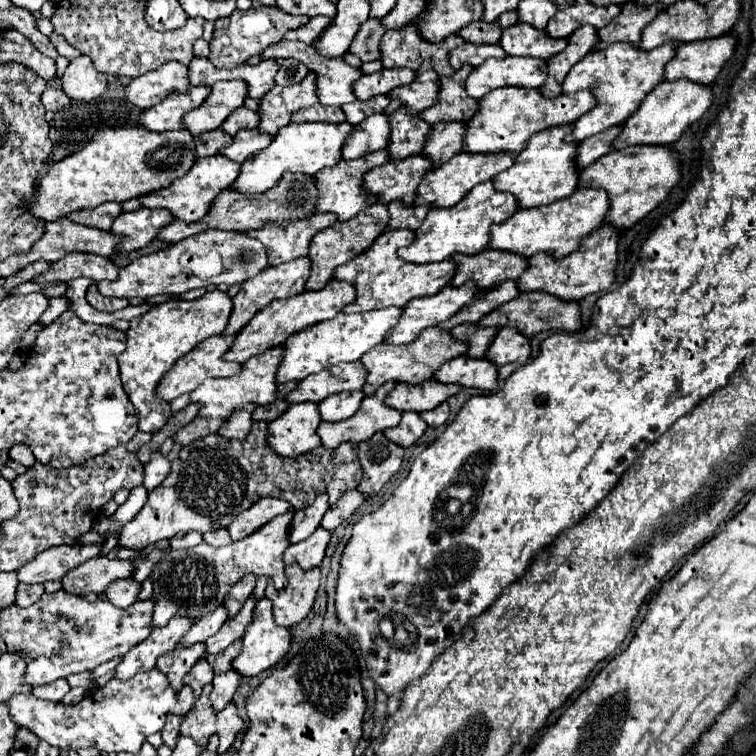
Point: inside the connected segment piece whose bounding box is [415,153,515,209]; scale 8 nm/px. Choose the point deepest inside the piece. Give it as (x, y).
(445, 186)

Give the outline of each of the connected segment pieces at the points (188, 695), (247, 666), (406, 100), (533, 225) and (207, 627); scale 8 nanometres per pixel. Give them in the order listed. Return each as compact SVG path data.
M183 687L179 693L177 693L177 705L173 707L171 713L175 715L185 715L191 707L193 707L195 699L193 699L193 691L189 687Z
M267 597L257 603L253 621L247 625L241 643L241 653L233 659L231 669L245 677L259 675L261 671L273 667L289 651L291 633L275 625L271 601Z
M425 61L413 83L401 85L399 89L393 89L387 93L389 99L399 99L401 105L411 115L419 115L423 109L431 107L439 95L439 75L433 71L431 61Z
M575 189L571 197L559 199L545 207L519 209L507 221L491 227L489 249L511 251L521 257L531 257L535 253L549 253L561 259L577 249L581 239L593 229L603 225L603 215L609 209L609 199L603 189Z
M221 605L213 613L209 613L207 617L203 617L203 619L199 619L191 625L191 629L183 635L181 647L195 645L195 643L205 643L209 637L213 637L221 629L221 625L225 621L227 621L227 609Z

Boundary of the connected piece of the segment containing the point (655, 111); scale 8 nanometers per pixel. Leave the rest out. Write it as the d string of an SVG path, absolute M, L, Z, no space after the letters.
M661 81L639 105L635 113L623 123L619 137L613 141L613 149L631 147L631 145L671 145L675 143L683 131L695 123L711 105L713 91L711 87L697 85L693 81Z

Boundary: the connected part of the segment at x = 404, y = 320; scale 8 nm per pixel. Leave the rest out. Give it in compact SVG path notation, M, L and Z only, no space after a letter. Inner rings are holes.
M467 283L461 287L443 287L437 295L411 299L399 317L399 325L391 329L387 343L389 345L407 345L423 329L433 327L451 315L455 315L463 305L467 305L477 293L475 285Z

